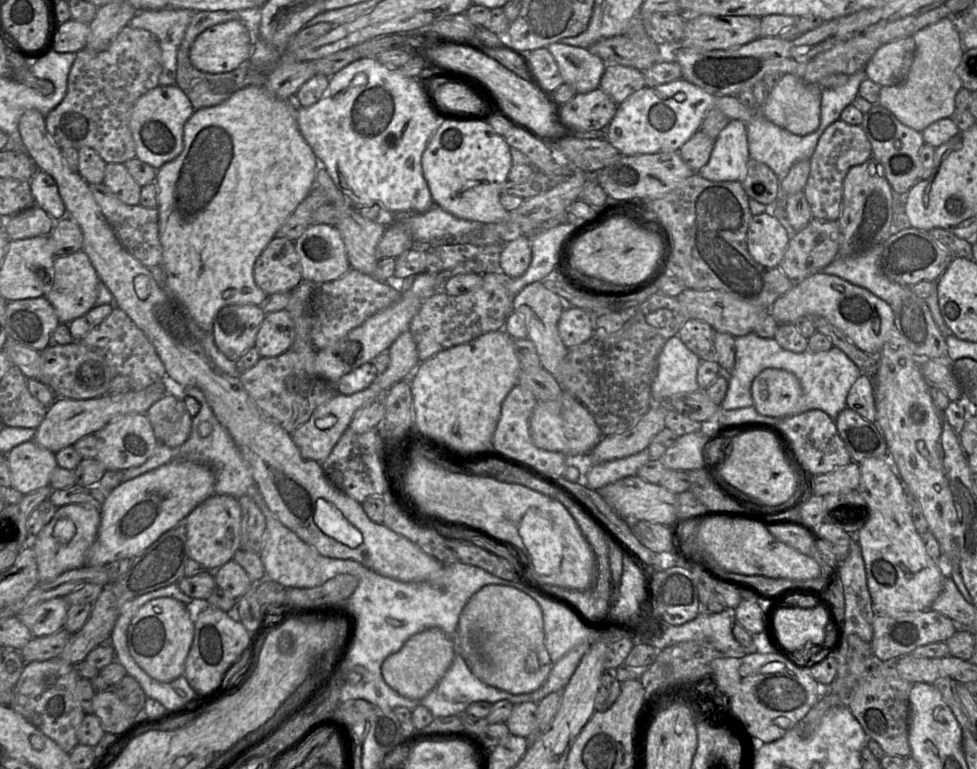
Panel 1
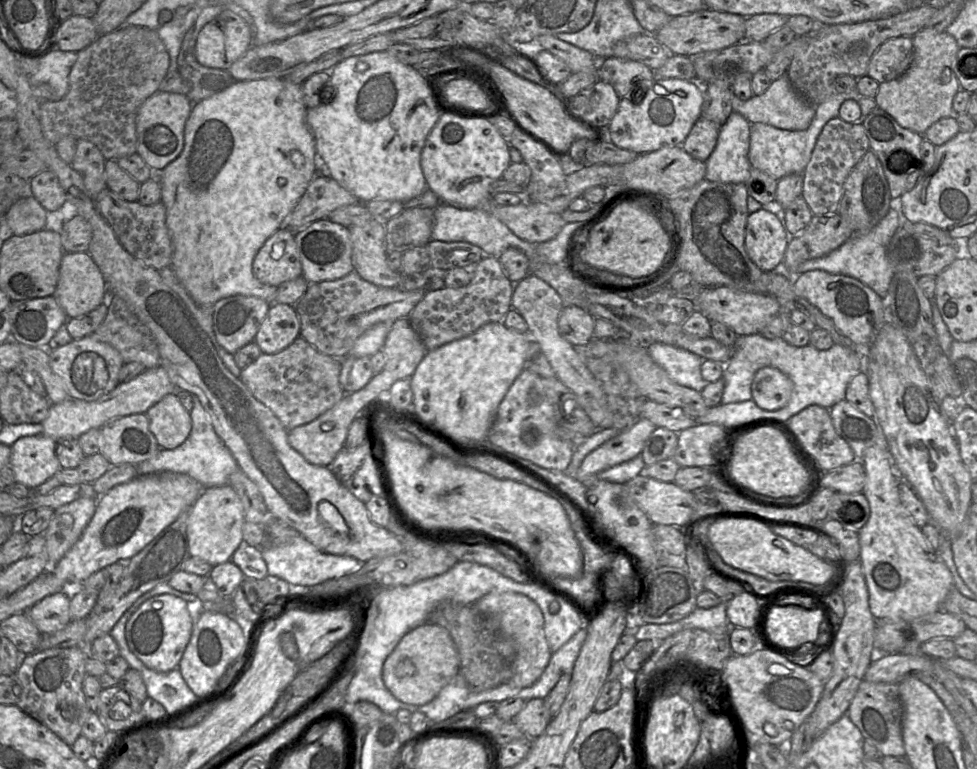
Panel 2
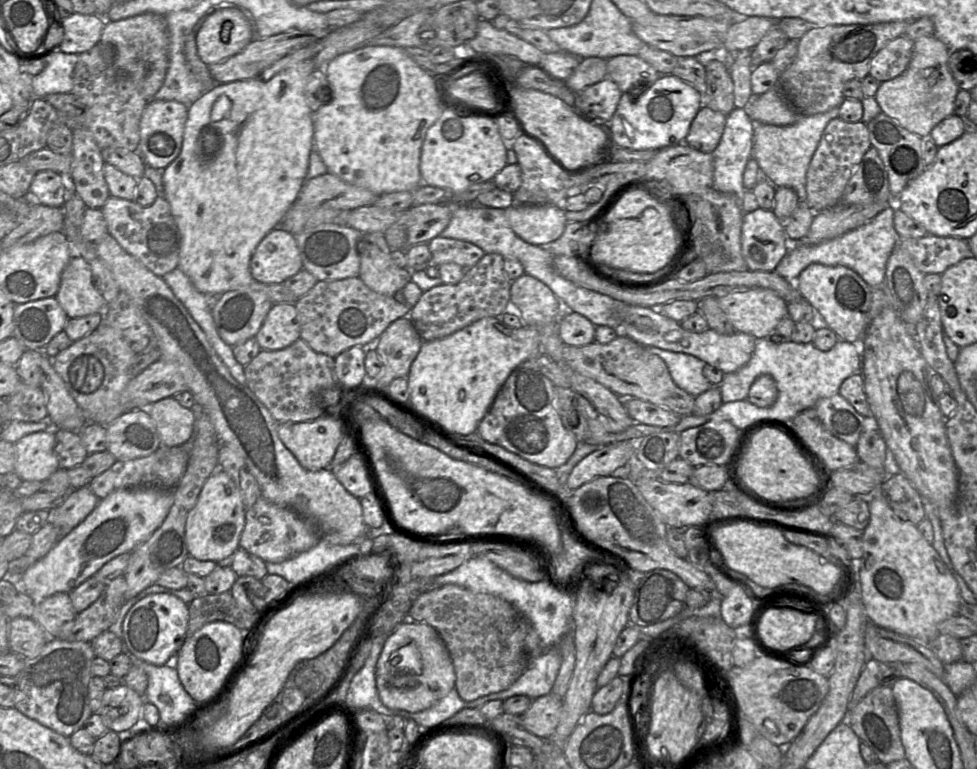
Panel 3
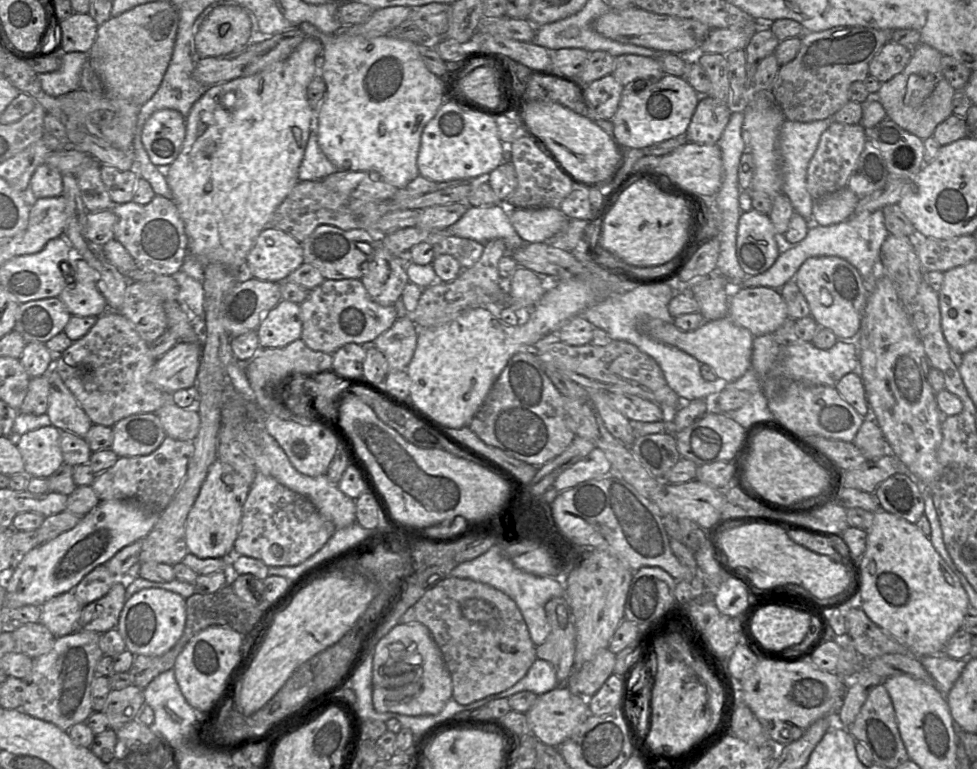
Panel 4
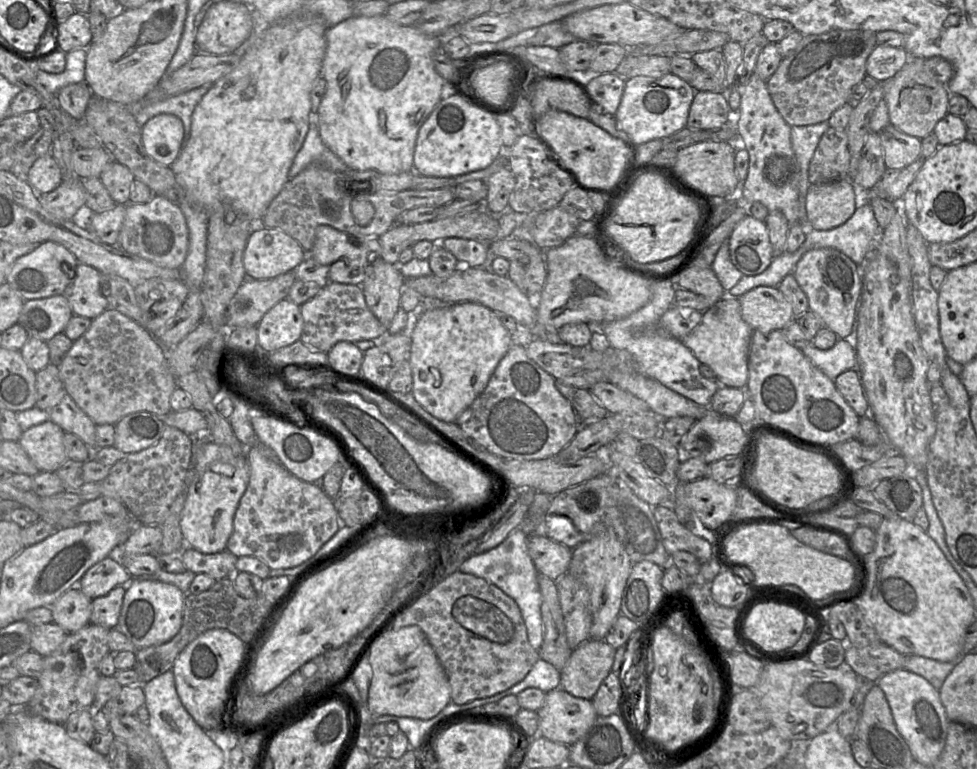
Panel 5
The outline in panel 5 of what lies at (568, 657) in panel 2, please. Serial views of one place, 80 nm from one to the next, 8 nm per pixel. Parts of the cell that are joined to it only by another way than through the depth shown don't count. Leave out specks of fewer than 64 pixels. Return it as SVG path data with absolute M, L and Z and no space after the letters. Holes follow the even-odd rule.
M539 659L521 682L501 692L501 695L506 693L518 695L527 688L537 688L545 693L560 688L560 671L550 663Z

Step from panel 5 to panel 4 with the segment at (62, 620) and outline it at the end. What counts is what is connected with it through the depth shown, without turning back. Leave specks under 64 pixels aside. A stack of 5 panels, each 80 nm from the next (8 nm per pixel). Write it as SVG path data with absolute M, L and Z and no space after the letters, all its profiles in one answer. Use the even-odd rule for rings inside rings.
M73 592L63 593L41 606L40 623L56 638L71 634L78 629L83 607Z

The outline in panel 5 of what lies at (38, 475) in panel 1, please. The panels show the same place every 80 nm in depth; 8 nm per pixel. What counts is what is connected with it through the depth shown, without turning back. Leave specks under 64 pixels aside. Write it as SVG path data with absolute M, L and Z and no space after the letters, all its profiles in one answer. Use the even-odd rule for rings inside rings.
M47 420L23 431L18 443L39 472L56 472L68 459L64 434L57 424Z

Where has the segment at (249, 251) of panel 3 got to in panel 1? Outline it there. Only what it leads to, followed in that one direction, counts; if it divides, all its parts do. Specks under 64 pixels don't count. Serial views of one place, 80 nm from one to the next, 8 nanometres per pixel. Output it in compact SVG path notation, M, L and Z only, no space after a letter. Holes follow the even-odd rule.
M263 84L247 85L216 106L195 110L184 125L182 152L156 172L159 239L162 246L160 266L166 274L167 285L171 294L196 324L206 332L212 332L214 319L223 307L245 304L261 306L266 300L268 295L254 281L255 262L269 242L276 237L277 232L288 217L315 187L315 174L318 171L317 157L300 133L296 119L298 108L300 106L294 103L294 98L290 100L280 99L268 91Z

